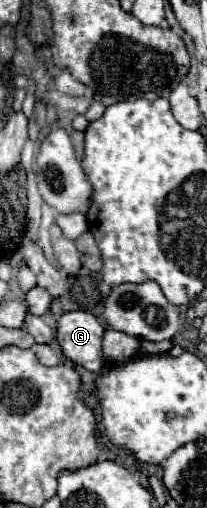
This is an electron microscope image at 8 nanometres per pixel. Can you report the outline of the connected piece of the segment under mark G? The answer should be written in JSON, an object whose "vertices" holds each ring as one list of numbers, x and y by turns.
{"vertices":[[87,311,63,313,57,321,57,341,63,355,95,373,109,369,101,355,103,331,101,323]]}

